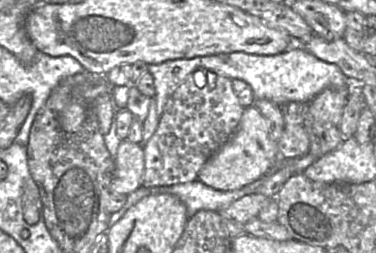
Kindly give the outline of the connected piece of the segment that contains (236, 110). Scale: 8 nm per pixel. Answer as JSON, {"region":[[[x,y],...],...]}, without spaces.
{"region":[[[199,69],[189,74],[167,99],[155,133],[142,145],[145,160],[142,186],[172,186],[196,180],[207,160],[233,135],[244,110],[233,91],[232,79],[207,69]]]}

